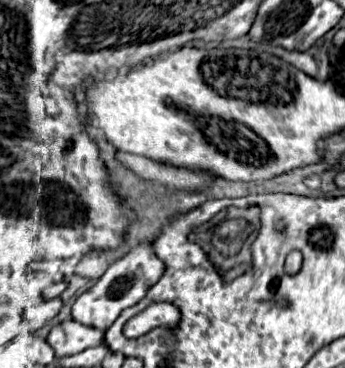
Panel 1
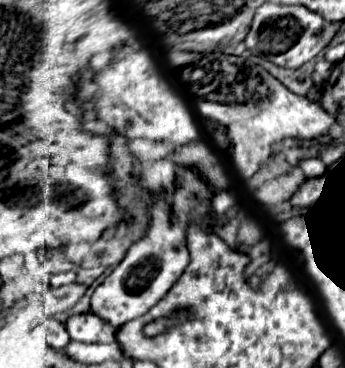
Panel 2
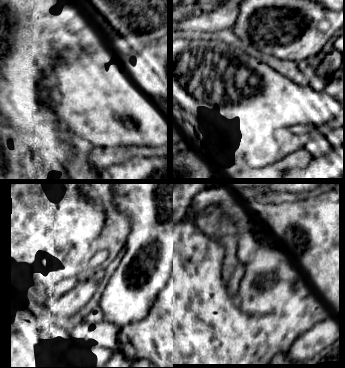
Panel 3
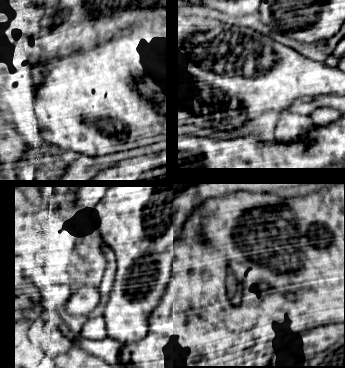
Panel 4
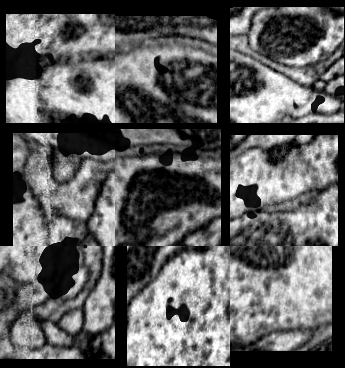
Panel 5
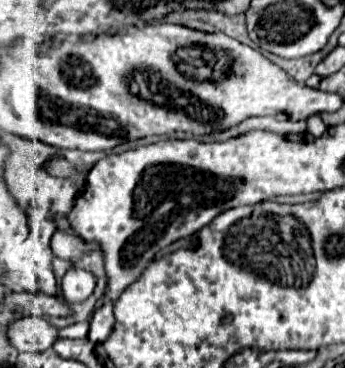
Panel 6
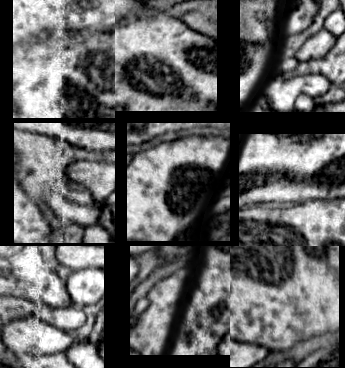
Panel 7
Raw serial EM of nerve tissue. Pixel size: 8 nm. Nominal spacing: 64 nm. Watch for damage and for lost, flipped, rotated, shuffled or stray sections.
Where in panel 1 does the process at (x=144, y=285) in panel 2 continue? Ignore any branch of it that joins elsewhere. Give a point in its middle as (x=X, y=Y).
(x=127, y=281)

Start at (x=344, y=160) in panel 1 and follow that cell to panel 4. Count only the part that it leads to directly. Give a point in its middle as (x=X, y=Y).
(x=323, y=116)

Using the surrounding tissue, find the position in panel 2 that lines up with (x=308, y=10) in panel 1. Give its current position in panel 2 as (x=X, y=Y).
(x=297, y=30)

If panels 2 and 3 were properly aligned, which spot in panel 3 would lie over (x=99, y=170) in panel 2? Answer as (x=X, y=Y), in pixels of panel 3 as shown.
(x=81, y=171)

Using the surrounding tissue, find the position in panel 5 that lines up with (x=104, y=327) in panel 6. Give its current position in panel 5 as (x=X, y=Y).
(x=98, y=319)

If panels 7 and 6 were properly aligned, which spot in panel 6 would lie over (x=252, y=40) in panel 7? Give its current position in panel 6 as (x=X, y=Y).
(x=217, y=43)

